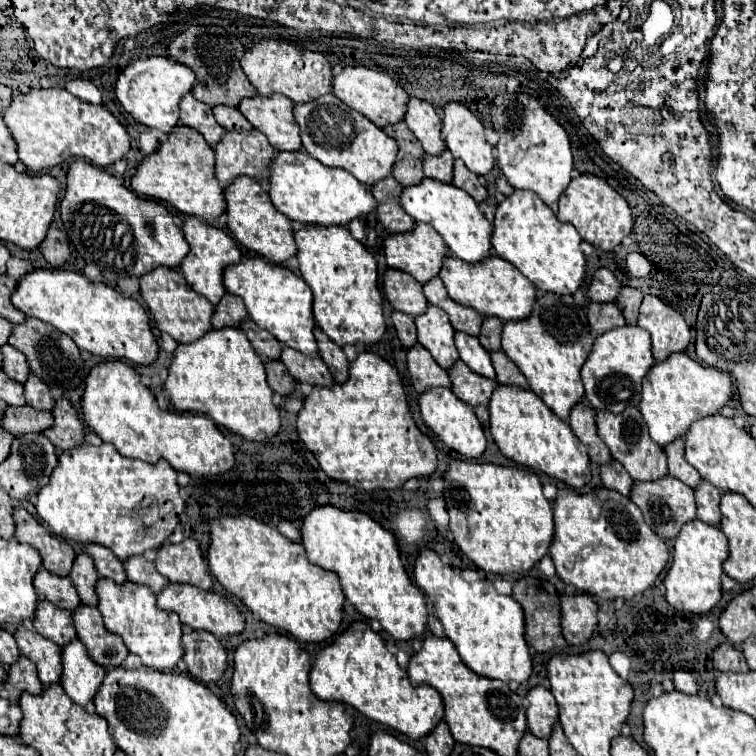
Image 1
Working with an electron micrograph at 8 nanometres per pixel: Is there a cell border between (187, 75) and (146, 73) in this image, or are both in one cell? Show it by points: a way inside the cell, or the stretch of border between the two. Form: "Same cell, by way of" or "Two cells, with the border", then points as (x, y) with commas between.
Same cell, by way of (167, 73), (150, 81)

